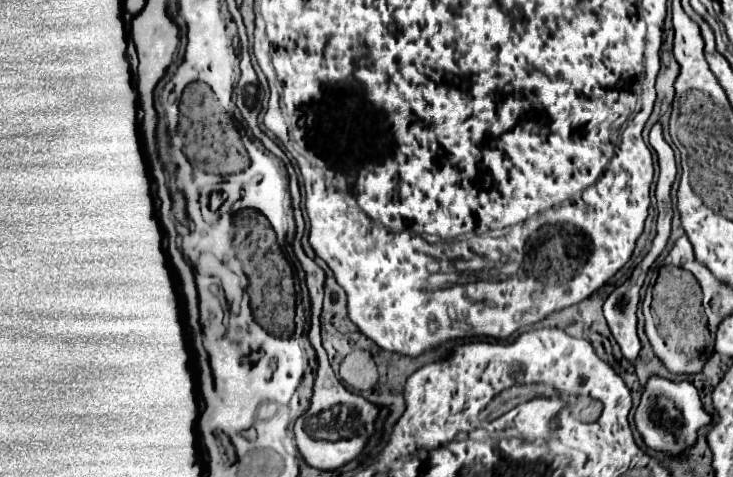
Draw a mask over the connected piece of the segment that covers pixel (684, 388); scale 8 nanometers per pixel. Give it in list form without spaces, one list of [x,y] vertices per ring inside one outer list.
[[[659,376],[649,378],[647,386],[643,388],[641,404],[635,412],[635,426],[645,442],[647,448],[661,452],[663,456],[687,460],[687,452],[695,446],[699,438],[699,430],[711,424],[711,416],[701,408],[701,398],[697,388],[687,382],[671,382]]]

